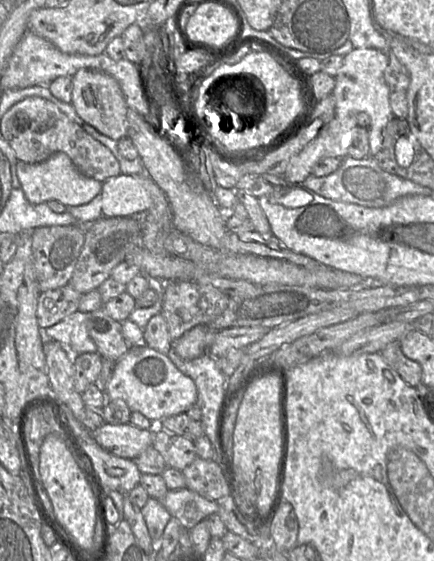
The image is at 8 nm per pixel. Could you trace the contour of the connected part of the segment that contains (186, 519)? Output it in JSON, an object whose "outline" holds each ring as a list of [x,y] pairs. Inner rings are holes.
{"outline":[[[187,488],[168,490],[165,496],[158,500],[167,509],[170,515],[175,517],[180,522],[182,527],[185,527],[189,530],[210,515],[216,514],[219,508],[217,501],[209,500],[197,492]]]}

